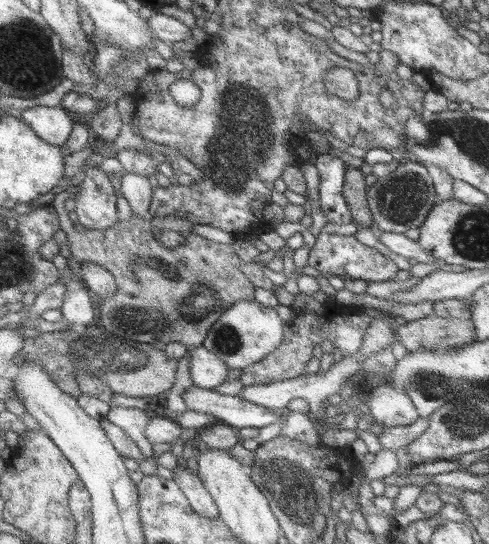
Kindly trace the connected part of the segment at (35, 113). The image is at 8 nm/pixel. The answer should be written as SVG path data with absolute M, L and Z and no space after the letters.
M35 106L22 112L22 118L32 125L48 143L64 147L75 131L76 119L63 106Z

